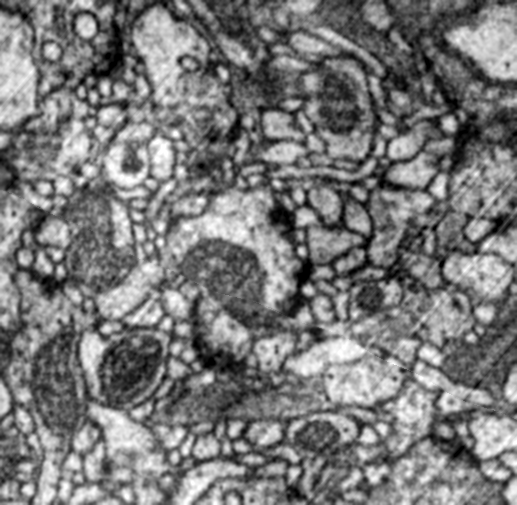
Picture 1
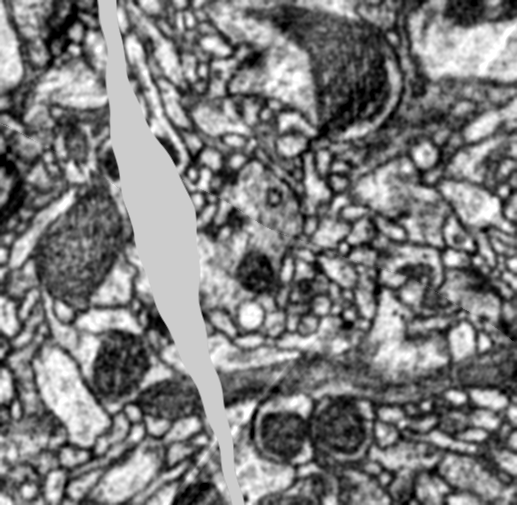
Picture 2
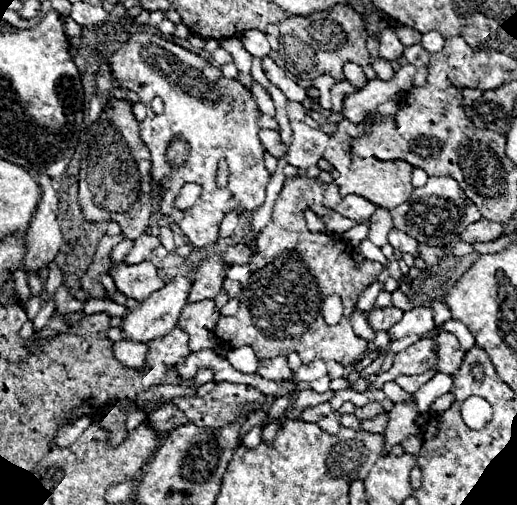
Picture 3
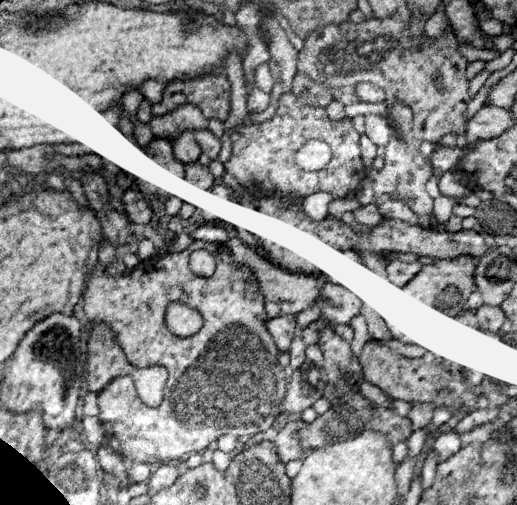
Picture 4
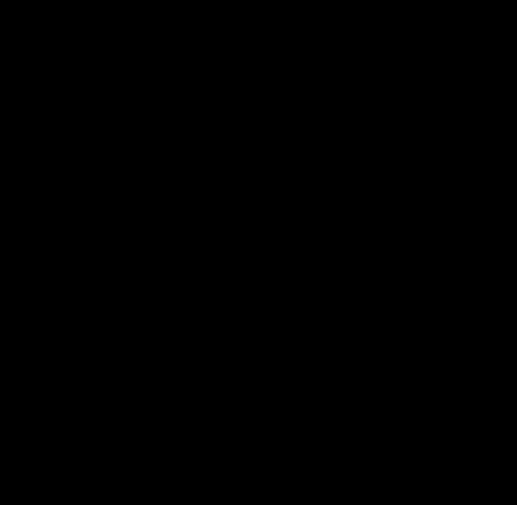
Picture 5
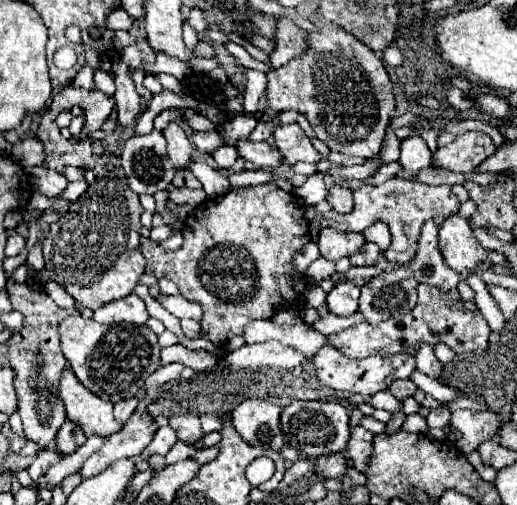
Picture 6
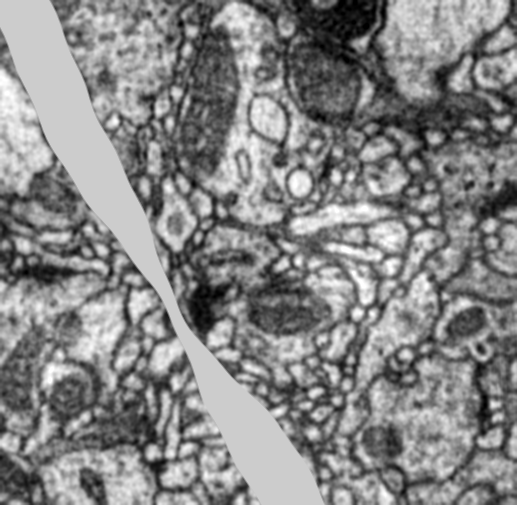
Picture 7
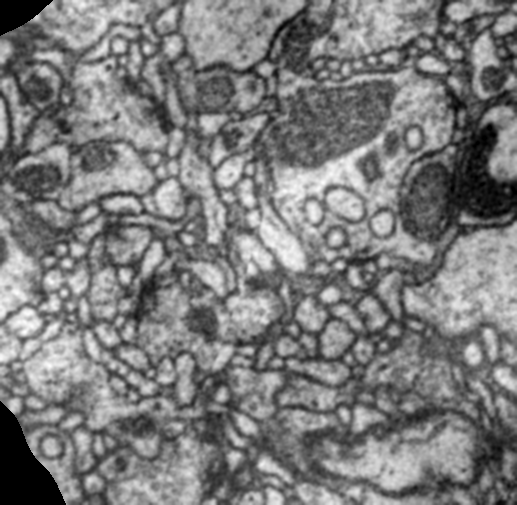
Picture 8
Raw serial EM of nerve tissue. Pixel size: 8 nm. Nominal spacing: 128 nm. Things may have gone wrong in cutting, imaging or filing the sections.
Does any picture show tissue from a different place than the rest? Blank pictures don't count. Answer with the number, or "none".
none

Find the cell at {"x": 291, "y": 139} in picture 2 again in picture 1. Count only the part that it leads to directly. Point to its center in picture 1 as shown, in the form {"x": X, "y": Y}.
{"x": 279, "y": 125}

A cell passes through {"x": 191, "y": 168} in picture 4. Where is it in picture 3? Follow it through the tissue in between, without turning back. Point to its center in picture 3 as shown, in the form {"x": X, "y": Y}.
{"x": 207, "y": 282}

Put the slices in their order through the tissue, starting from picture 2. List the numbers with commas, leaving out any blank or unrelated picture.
2, 6, 1, 3, 7, 8, 4

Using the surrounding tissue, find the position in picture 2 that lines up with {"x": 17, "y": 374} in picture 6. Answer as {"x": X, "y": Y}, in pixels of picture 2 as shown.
{"x": 17, "y": 384}

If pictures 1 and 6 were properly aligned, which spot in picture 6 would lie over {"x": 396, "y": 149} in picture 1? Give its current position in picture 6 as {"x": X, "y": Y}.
{"x": 410, "y": 155}

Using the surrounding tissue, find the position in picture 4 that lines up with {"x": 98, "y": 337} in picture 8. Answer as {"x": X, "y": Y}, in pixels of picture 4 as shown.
{"x": 397, "y": 137}

